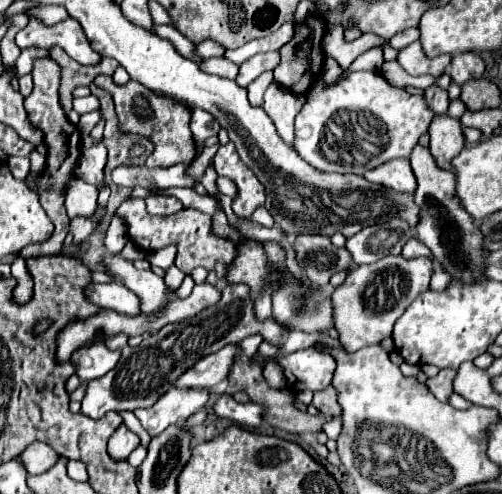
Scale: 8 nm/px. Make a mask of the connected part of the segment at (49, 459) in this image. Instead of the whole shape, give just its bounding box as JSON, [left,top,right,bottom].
[20,443,60,475]

